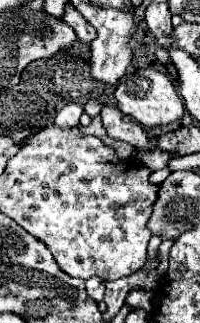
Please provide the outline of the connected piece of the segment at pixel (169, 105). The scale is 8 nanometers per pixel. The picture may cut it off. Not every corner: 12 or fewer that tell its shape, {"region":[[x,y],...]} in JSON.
{"region":[[130,69],[116,87],[124,115],[144,127],[182,117],[168,75]]}

